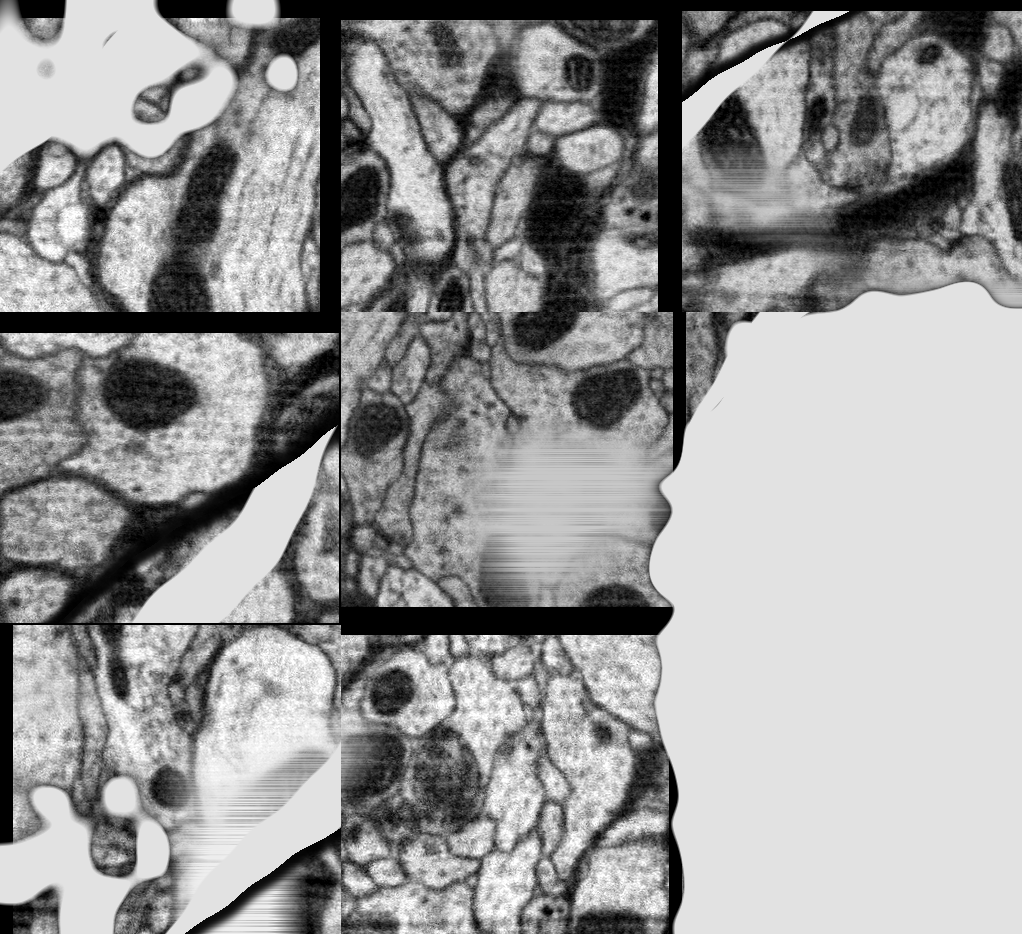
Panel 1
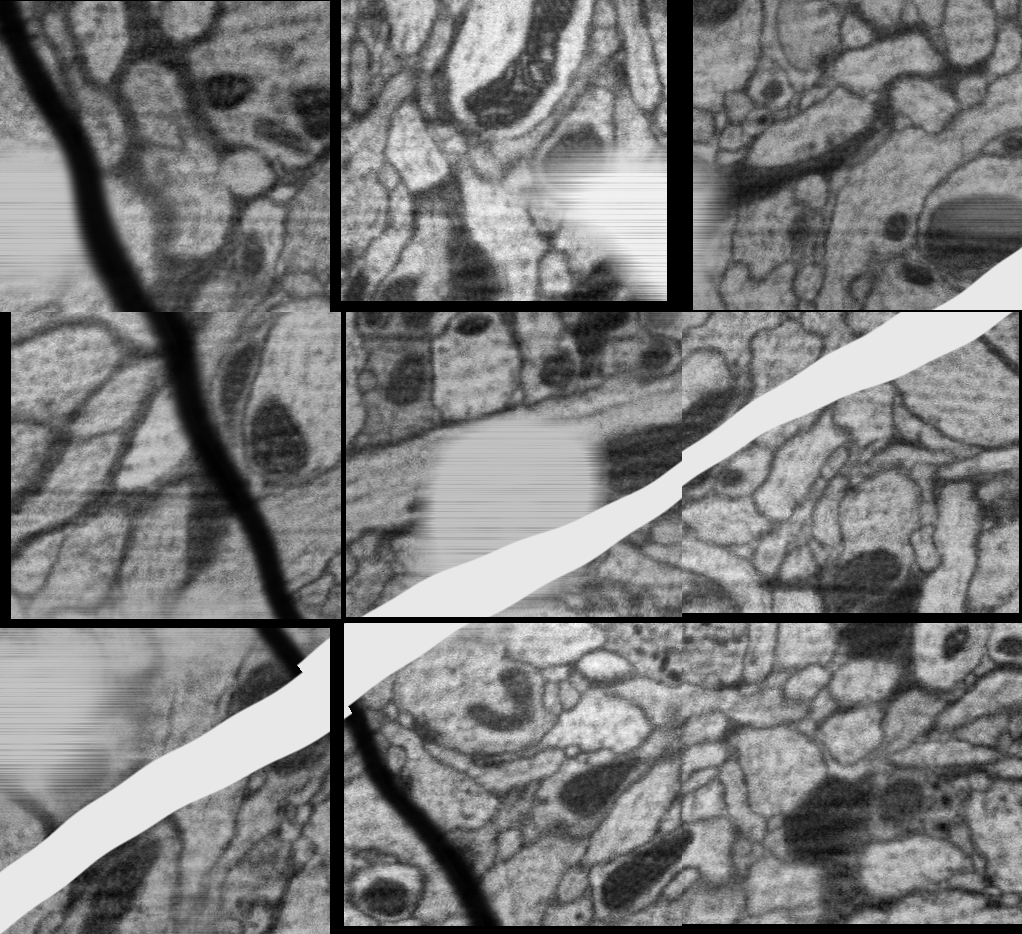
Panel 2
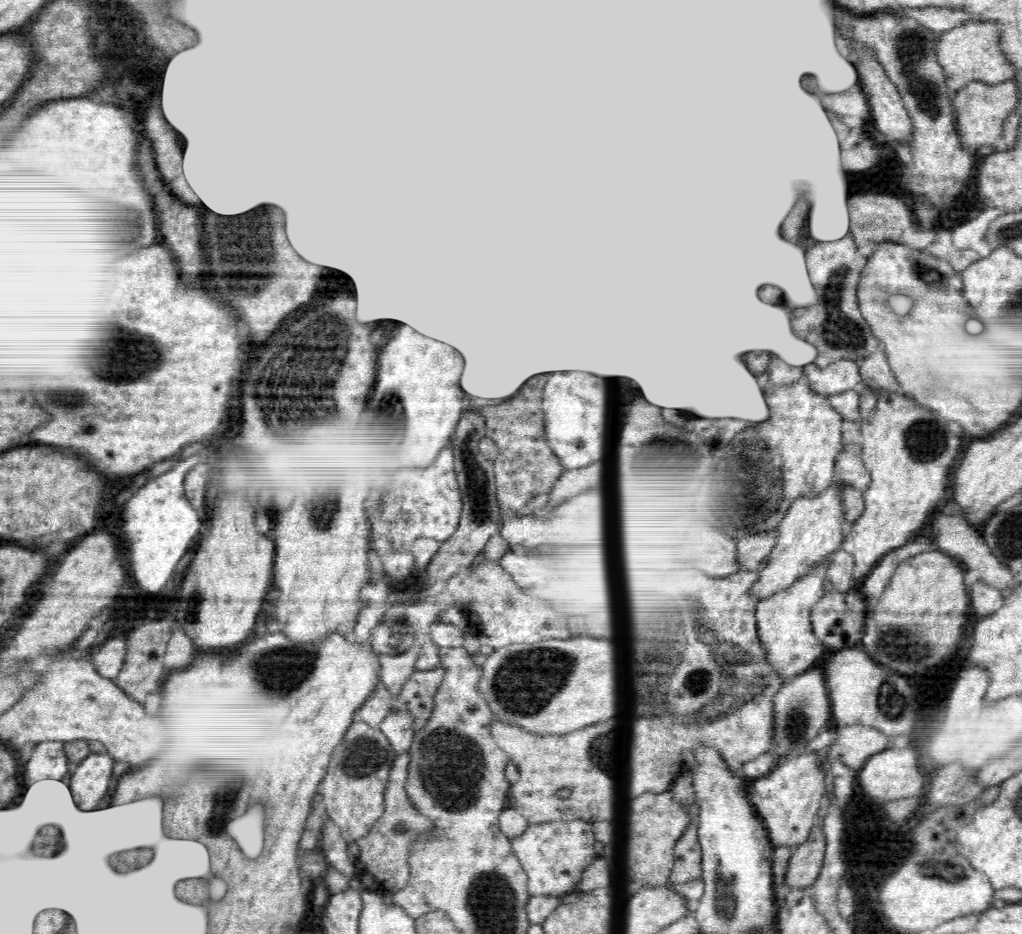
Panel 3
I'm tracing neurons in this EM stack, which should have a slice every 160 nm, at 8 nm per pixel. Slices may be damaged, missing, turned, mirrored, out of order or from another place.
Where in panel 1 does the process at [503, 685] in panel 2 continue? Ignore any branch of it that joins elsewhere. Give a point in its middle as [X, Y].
[609, 415]

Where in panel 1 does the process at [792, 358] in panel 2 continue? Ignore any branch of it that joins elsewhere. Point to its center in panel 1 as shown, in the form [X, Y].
[515, 795]

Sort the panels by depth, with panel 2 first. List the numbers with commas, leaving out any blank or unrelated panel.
2, 1, 3

